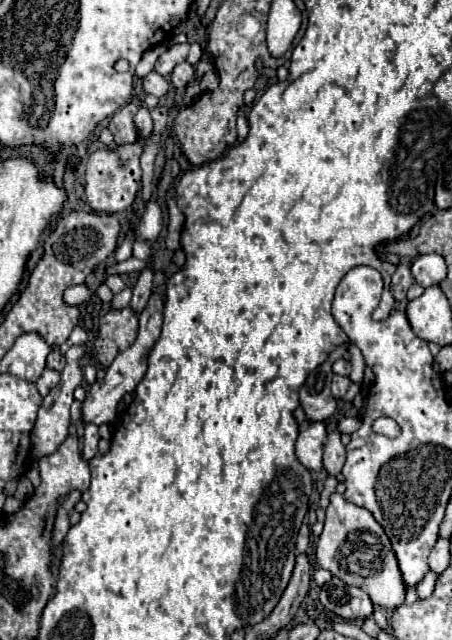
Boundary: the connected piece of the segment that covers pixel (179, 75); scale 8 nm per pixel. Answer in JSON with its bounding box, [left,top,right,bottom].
[171,62,195,90]

